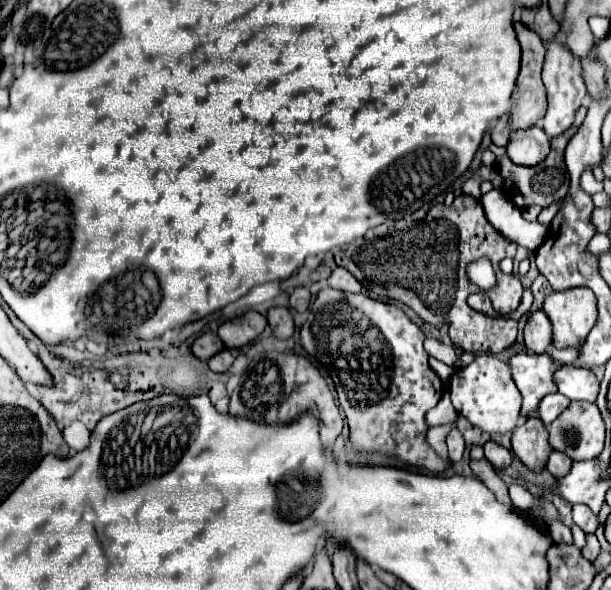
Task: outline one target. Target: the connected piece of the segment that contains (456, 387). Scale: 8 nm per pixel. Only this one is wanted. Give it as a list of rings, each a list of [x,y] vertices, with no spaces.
[[[478,355],[468,367],[456,369],[450,379],[450,397],[458,413],[462,413],[472,425],[480,427],[486,433],[512,433],[520,417],[522,395],[514,387],[508,363],[492,355]]]

